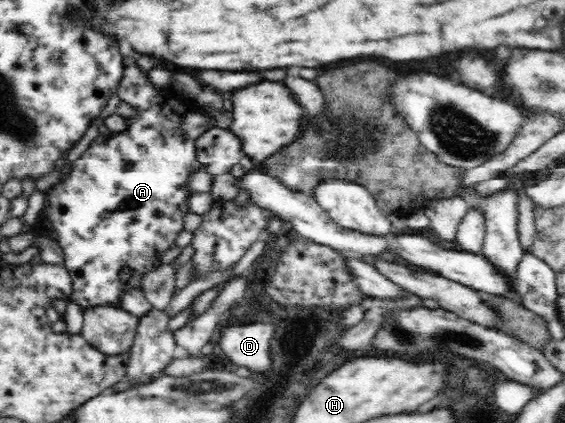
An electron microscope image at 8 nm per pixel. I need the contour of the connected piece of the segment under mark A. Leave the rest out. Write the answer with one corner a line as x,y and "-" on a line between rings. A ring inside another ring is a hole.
130,53
130,55
124,55
124,71
123,79
119,81
119,87
116,90
116,94
122,100
128,103
134,112
132,117
126,118
126,125
124,131
111,132
105,136
99,134
89,145
88,149
75,161
71,161
69,164
69,172
60,177
59,182
51,185
44,194
43,209
41,210
38,218
43,215
50,225
51,232
54,233
55,240
58,242
60,249
64,251
64,258
61,265
64,266
70,274
73,291
71,293
71,302
75,303
83,312
92,309
92,307
115,307
120,309
122,305
122,295
126,295
132,291
132,289
142,290
142,283
144,279
156,271
160,267
160,256
162,253
166,253
168,250
172,250
176,243
176,239
180,237
180,233
184,231
184,217
190,213
190,206
188,206
188,199
193,194
190,188
190,177
194,173
198,173
200,169
203,169
202,162
198,160
196,155
196,139
200,139
204,133
214,129
216,126
216,120
212,116
212,111
208,111
207,107
188,107
186,103
194,105
194,102
189,102
184,99
184,106
188,108
189,114
162,115
162,105
166,105
166,97
170,97
170,93
162,93
154,83
150,83
150,77
148,73
140,71
138,69
138,63
136,63
136,53
-
122,267
130,267
132,271
132,278
128,283
124,284
118,278
118,271

